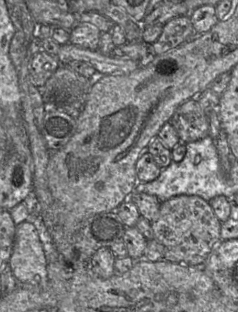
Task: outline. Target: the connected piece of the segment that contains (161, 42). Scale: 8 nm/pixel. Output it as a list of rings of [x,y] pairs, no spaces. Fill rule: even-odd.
[[[179,16],[163,26],[160,37],[149,45],[149,57],[162,55],[194,39],[196,32],[189,16]]]

